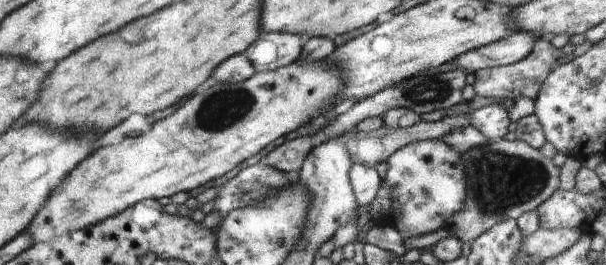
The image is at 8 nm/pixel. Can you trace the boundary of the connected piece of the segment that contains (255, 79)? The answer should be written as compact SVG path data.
M298 59L286 67L256 72L243 82L216 82L213 87L197 93L172 115L156 121L146 133L136 137L124 138L120 143L100 147L78 163L51 193L46 203L38 210L28 227L34 242L47 242L56 236L67 236L78 230L85 230L109 217L117 216L121 211L138 202L155 199L166 201L174 193L196 189L208 181L214 181L236 165L246 161L264 147L310 122L320 111L332 107L345 88L345 70L328 60L322 62L302 61Z

